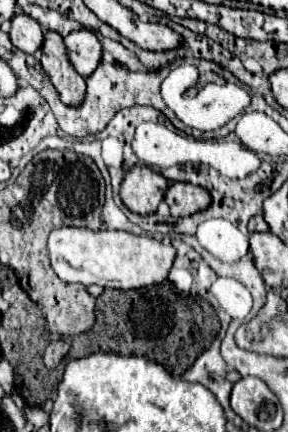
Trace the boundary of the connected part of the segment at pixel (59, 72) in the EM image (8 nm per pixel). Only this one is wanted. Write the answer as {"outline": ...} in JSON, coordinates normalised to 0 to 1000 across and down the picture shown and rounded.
{"outline":[[[163,74],[142,111],[142,148],[205,213],[219,241],[267,245],[295,227],[295,185],[260,167],[233,134],[233,111],[198,74]]]}

